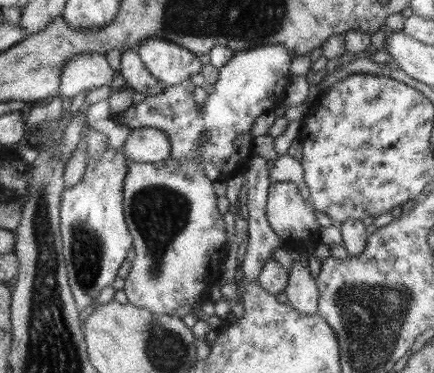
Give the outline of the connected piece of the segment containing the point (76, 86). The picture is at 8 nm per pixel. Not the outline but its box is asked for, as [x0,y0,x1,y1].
[59,53,119,100]

